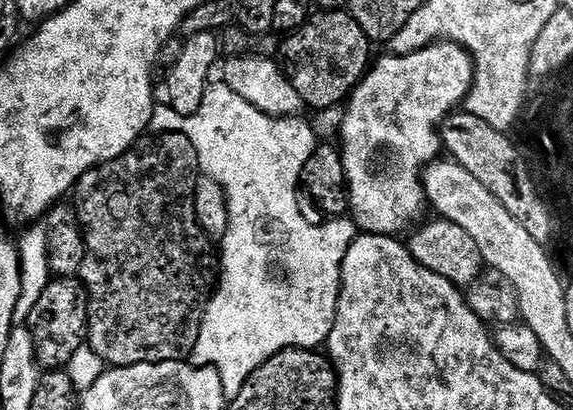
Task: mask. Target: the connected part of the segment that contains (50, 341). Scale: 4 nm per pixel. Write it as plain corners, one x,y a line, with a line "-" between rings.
52,278
48,287
33,306
26,326
30,328
33,345
36,347
36,361
43,371
62,371
83,344
87,343
86,321
89,319
87,287
83,280

